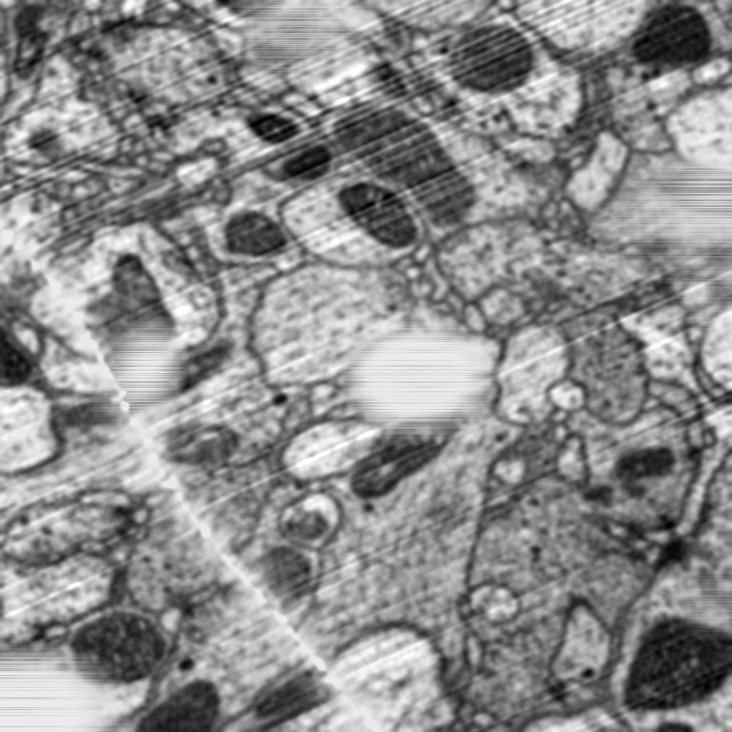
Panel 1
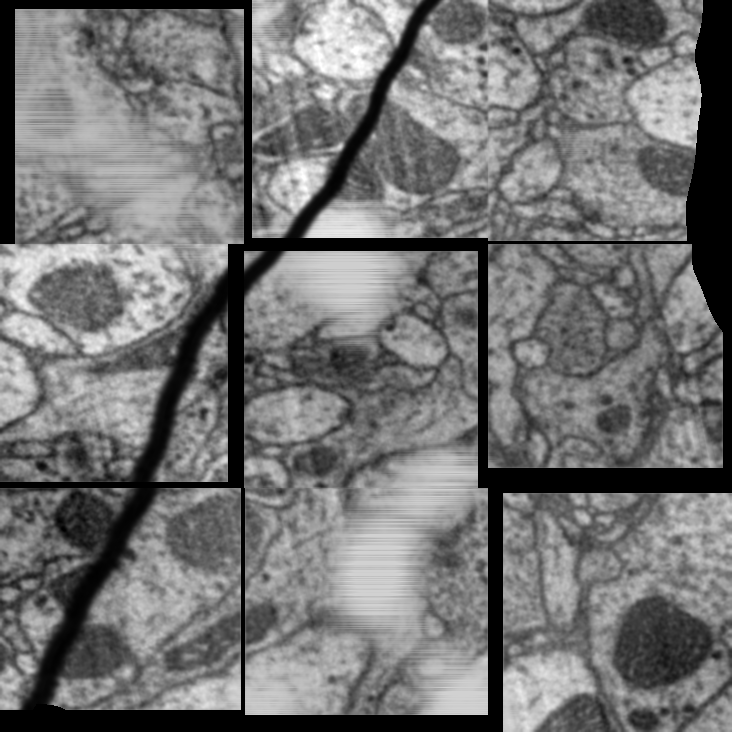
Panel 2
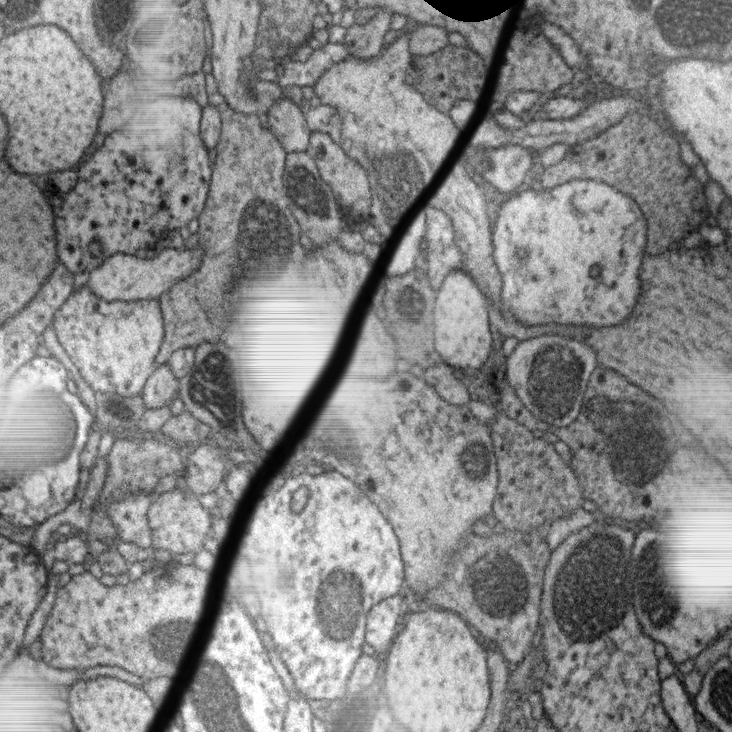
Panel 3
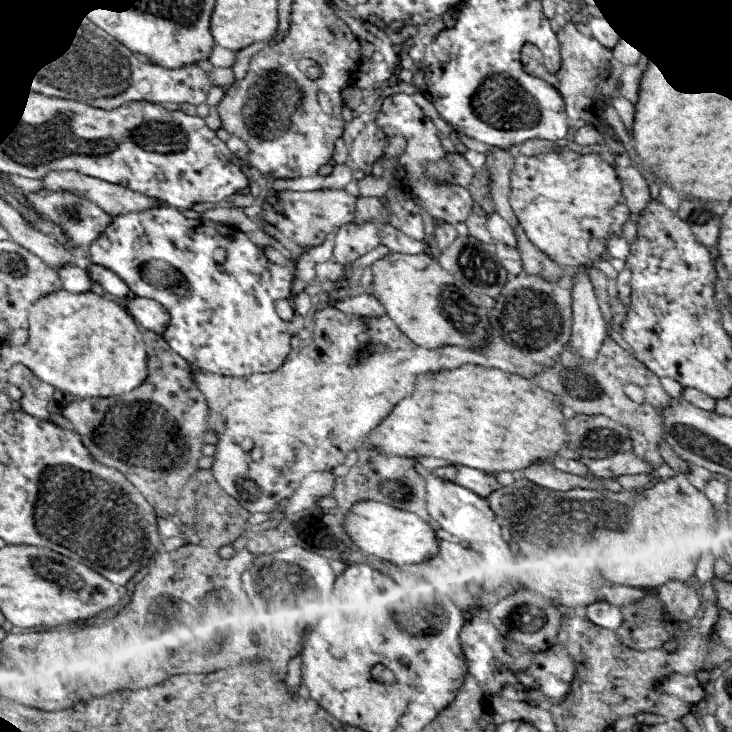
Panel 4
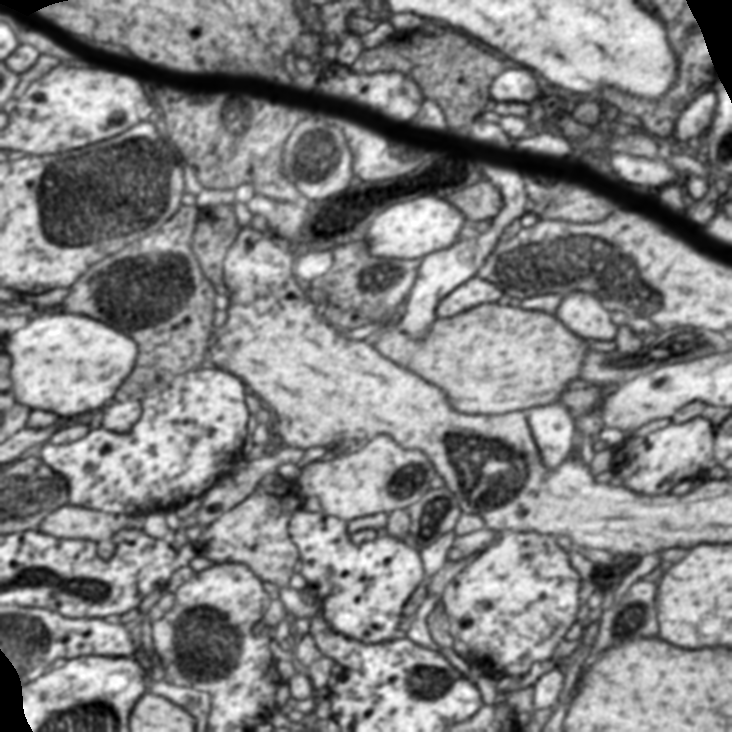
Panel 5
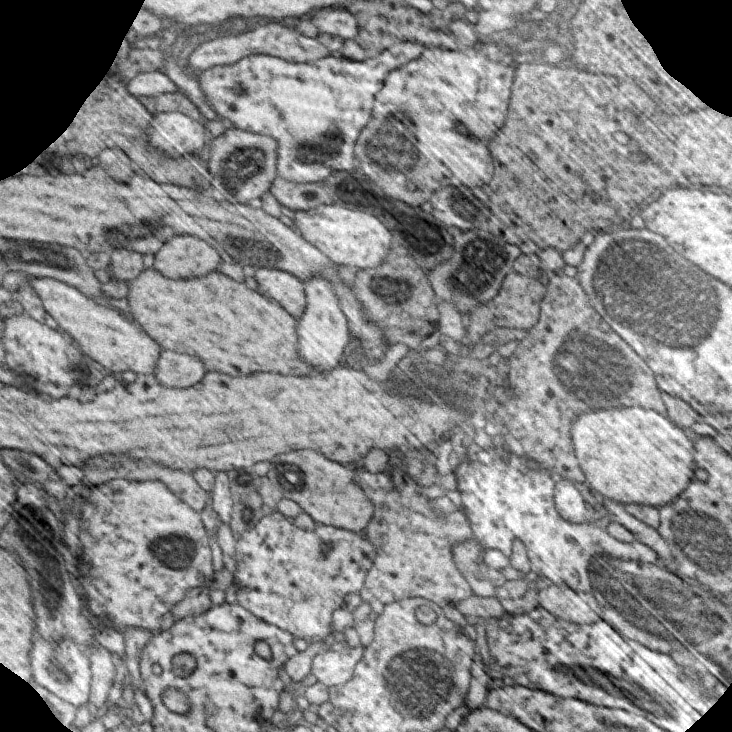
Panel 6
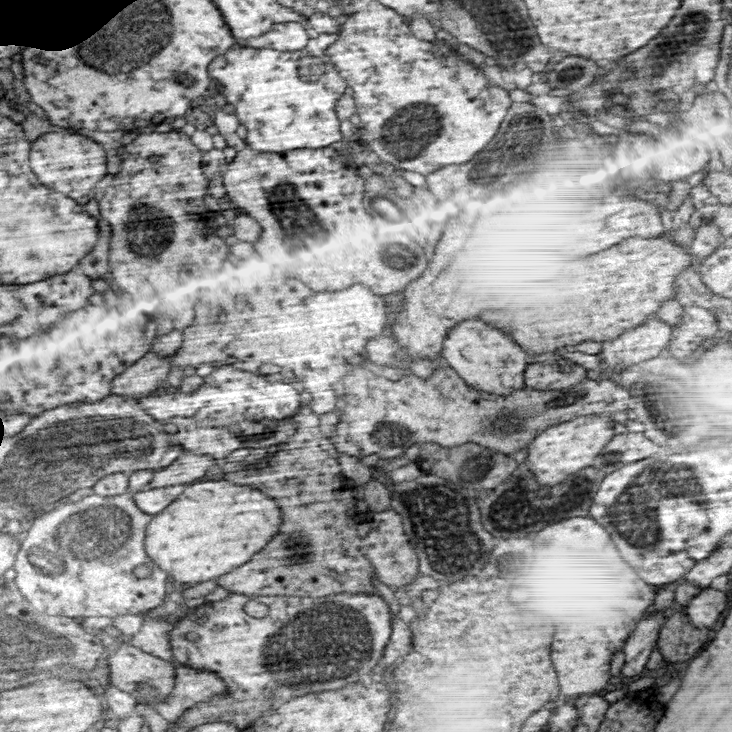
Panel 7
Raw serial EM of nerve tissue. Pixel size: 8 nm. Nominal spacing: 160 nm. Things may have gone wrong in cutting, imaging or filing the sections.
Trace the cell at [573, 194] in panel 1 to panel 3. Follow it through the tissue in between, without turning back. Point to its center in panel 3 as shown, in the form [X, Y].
[289, 124]

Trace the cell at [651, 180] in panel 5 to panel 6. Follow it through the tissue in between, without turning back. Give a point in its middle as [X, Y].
[276, 40]

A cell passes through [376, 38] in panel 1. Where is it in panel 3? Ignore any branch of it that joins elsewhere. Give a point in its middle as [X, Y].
[123, 278]

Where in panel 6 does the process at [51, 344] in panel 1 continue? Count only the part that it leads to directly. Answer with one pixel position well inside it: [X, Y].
[570, 504]

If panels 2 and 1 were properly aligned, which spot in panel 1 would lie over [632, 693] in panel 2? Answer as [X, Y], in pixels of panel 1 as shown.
[665, 708]

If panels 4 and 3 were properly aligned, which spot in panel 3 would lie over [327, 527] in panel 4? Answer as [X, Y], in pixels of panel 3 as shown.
[479, 360]

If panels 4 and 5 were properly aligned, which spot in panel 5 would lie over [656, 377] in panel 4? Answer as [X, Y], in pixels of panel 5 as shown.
[624, 437]

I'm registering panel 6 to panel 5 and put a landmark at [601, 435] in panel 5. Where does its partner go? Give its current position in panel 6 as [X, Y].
[120, 371]

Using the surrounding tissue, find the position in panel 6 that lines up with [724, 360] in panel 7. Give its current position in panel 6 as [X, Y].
[154, 168]

